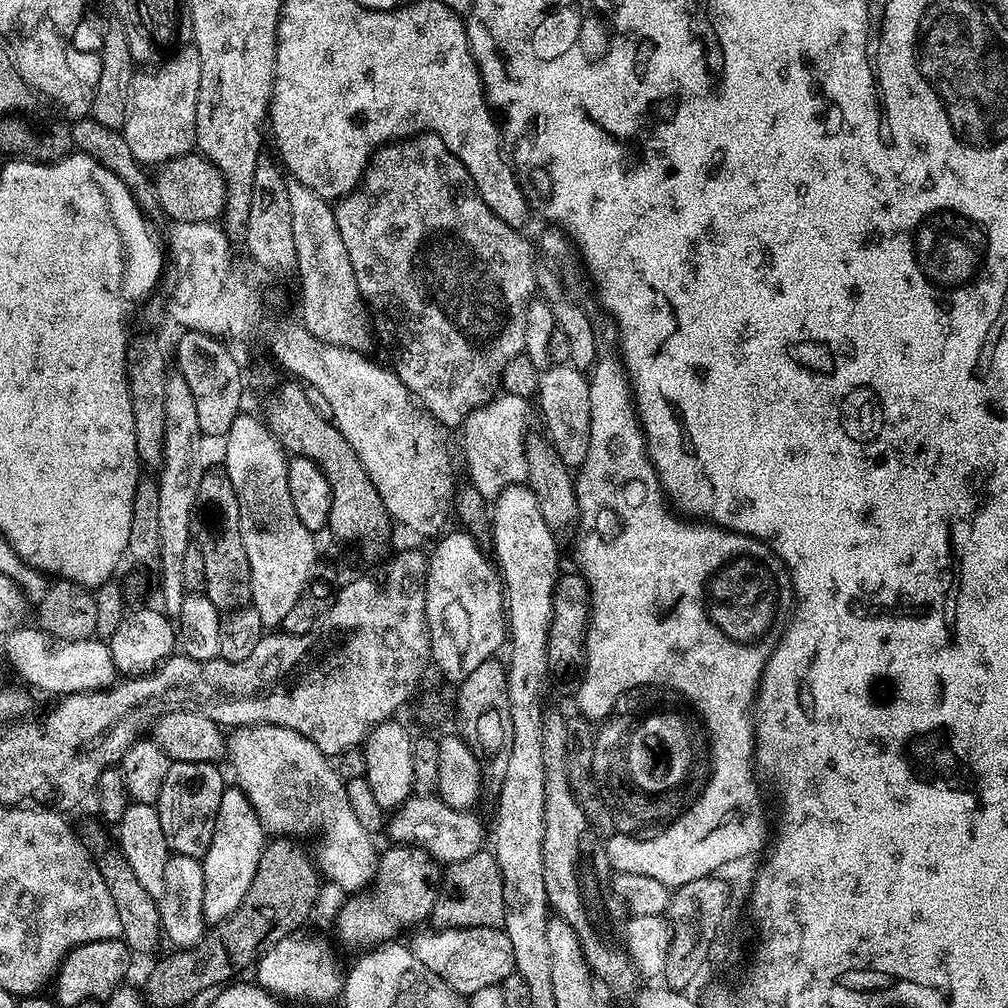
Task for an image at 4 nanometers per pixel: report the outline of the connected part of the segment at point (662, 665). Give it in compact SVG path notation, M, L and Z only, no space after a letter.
M601 347L596 357L596 363L590 369L588 385L590 386L592 441L590 450L586 450L586 462L580 464L574 476L576 505L580 508L578 521L580 541L576 544L577 565L575 564L575 567L588 583L588 589L592 595L592 615L588 617L588 637L584 643L582 661L584 677L581 678L580 689L576 692L576 704L580 707L578 712L581 717L587 717L592 722L600 722L613 715L615 698L618 694L650 686L646 684L661 684L664 688L673 688L674 691L681 692L696 707L697 714L704 719L704 724L708 727L709 734L712 735L710 767L713 770L713 776L710 778L704 799L700 800L700 804L684 817L684 820L676 824L671 832L661 836L660 840L653 840L652 844L628 844L628 840L615 840L613 836L606 843L608 860L617 873L629 872L630 874L646 875L664 883L669 890L675 890L681 888L686 882L694 882L694 878L719 873L721 871L719 868L724 868L727 864L734 863L735 860L744 860L747 856L754 855L755 852L762 851L761 853L763 853L769 843L768 816L764 813L764 796L760 793L759 782L752 777L756 751L754 705L756 694L760 691L760 679L764 673L766 662L778 646L780 639L784 637L784 630L788 627L788 621L794 612L792 574L788 567L780 561L780 557L763 540L756 540L752 536L743 536L740 532L731 532L728 528L718 528L711 522L701 522L696 518L688 519L673 511L665 497L664 487L660 484L656 468L652 465L652 459L648 457L648 441L644 439L644 429L641 428L640 418L636 414L632 382L628 378L628 373L624 371L623 359L618 355L617 349L612 348Z

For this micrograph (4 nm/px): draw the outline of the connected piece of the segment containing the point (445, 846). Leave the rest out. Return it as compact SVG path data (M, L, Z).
M413 794L387 817L386 836L389 836L392 844L410 844L414 848L426 850L441 865L447 866L462 862L462 858L470 858L470 854L478 854L485 847L484 824L476 814L472 810L454 810L435 794Z

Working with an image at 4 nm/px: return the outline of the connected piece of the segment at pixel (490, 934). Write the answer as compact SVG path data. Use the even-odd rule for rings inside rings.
M499 927L495 928L442 928L420 932L410 941L413 954L442 982L449 984L461 996L469 998L476 990L501 984L516 971L514 946Z

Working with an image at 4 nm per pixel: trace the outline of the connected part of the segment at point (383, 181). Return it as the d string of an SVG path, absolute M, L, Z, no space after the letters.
M422 132L411 138L389 142L383 148L377 148L372 155L372 161L360 179L360 184L348 196L342 196L335 201L334 211L338 222L338 234L342 234L342 242L346 246L346 254L350 258L350 266L354 270L354 278L358 282L360 298L370 309L371 319L374 321L374 332L380 335L384 344L392 347L392 360L394 371L413 396L423 407L427 408L439 424L445 429L459 429L464 420L475 408L483 404L489 404L501 391L501 378L504 367L509 364L515 356L521 355L526 346L526 310L528 304L537 295L538 285L536 283L536 256L532 253L534 244L527 240L523 231L506 226L486 202L482 202L482 194L476 189L474 178L458 162L458 158L448 149L446 142L438 138L432 132Z

